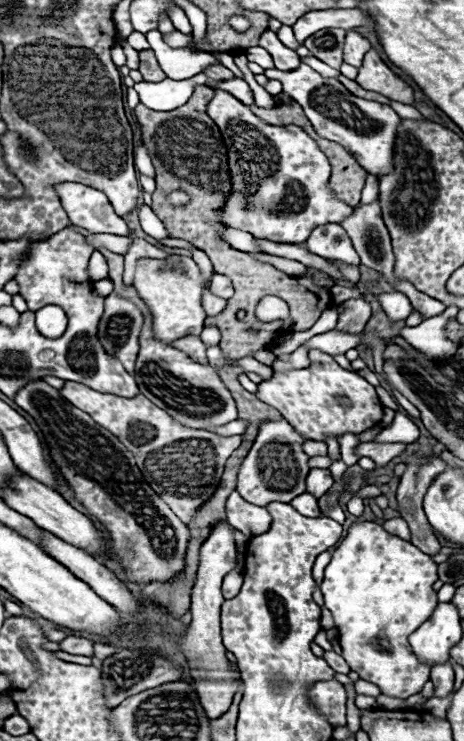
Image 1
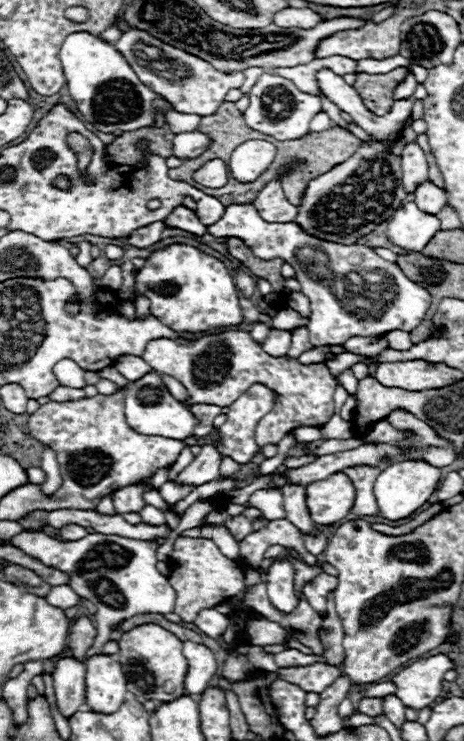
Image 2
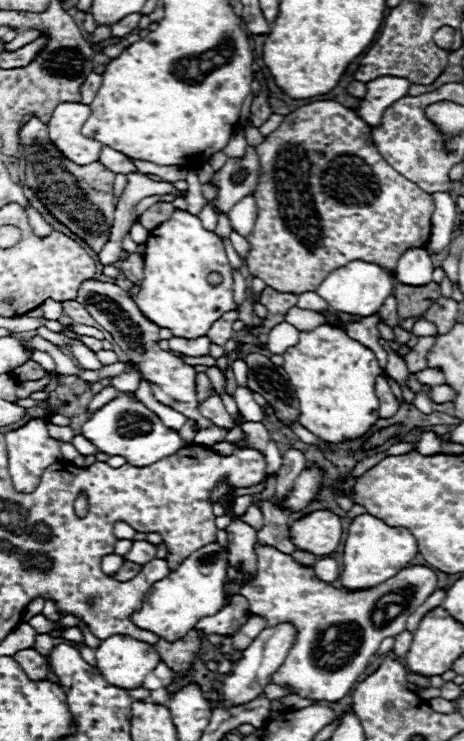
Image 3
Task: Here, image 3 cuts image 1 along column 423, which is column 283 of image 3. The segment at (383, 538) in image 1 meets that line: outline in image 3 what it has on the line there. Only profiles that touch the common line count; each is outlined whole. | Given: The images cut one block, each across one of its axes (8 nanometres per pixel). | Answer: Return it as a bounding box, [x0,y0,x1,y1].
[239,542,438,702]

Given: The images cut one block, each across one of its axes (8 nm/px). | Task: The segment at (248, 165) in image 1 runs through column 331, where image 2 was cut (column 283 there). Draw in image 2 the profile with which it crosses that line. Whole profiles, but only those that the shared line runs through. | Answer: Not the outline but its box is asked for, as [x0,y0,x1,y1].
[253,180,298,222]

